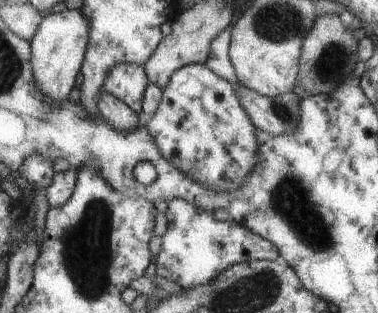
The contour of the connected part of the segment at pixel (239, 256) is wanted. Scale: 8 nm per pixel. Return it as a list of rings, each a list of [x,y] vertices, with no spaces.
[[[173,199],[168,205],[165,213],[167,230],[163,236],[162,249],[157,255],[156,274],[178,283],[183,289],[206,285],[237,263],[257,259],[281,260],[280,250],[273,241],[235,219],[219,222],[212,212],[200,211],[185,199]]]

